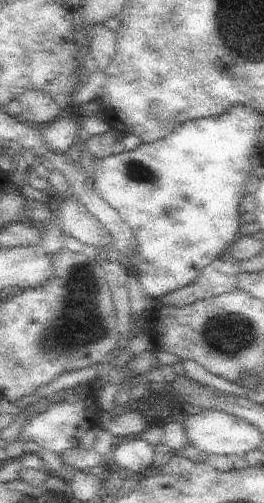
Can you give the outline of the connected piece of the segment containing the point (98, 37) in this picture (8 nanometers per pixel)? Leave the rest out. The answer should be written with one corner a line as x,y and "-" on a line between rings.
90,24
87,33
87,47
98,64
98,70
104,71
117,54
115,32
105,24

